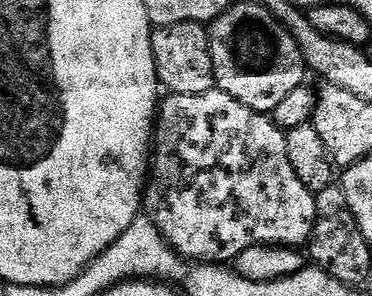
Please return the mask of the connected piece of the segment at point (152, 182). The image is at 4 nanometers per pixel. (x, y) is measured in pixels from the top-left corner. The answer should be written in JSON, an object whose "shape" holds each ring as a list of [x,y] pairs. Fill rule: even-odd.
{"shape":[[[214,91],[202,97],[178,97],[169,95],[160,102],[155,122],[155,136],[151,142],[151,176],[143,198],[143,209],[155,226],[158,233],[169,243],[182,258],[193,263],[233,263],[243,251],[257,246],[301,247],[313,236],[313,222],[317,219],[317,197],[310,193],[307,186],[299,183],[295,175],[295,167],[291,167],[291,159],[287,155],[286,134],[273,124],[266,114],[257,113],[247,108],[231,95]]]}

